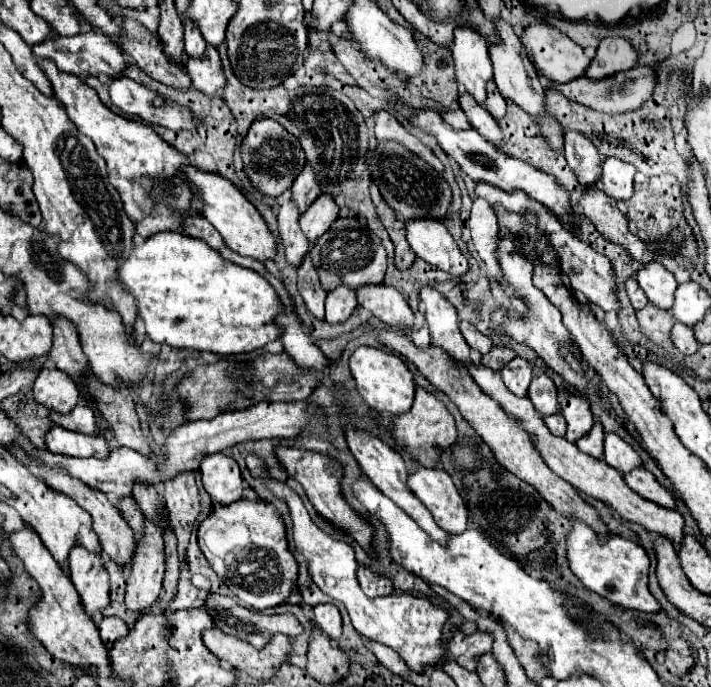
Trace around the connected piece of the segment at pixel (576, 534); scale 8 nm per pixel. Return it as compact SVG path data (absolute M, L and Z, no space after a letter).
M574 521L572 529L566 537L566 553L568 553L568 565L572 573L588 587L590 591L598 593L600 597L610 599L616 605L644 611L644 613L656 613L660 611L658 601L648 591L648 555L646 551L624 537L610 535L606 539L600 539L592 527L584 525L582 521Z

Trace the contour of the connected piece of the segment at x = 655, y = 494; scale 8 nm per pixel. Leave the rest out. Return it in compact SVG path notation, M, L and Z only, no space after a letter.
M638 467L638 469L632 469L630 473L626 473L624 481L634 493L640 493L640 497L654 501L668 509L674 507L674 497L664 487L660 487L658 481L654 479L654 475L650 471L646 471L644 467Z

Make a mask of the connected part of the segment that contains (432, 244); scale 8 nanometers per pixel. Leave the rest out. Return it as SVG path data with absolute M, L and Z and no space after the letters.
M406 219L406 239L412 251L430 265L440 267L442 271L458 277L468 271L468 261L460 253L452 235L440 219Z

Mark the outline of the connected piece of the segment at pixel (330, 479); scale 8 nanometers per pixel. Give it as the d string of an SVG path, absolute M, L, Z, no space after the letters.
M276 447L276 455L280 459L280 463L288 469L290 477L294 477L296 481L302 483L308 499L312 501L314 509L328 521L332 521L336 527L352 533L352 537L368 551L370 551L370 537L372 537L372 529L348 507L348 503L340 497L340 487L338 487L338 481L342 477L342 471L340 471L340 465L326 457L326 455L320 455L320 453L312 453L312 451L304 451L304 449L294 449L294 447Z

